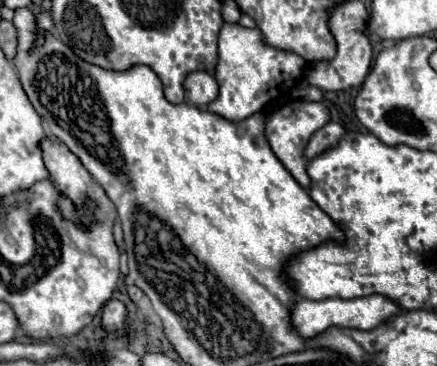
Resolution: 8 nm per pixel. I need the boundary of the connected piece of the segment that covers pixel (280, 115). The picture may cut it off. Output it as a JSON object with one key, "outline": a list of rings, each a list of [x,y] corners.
{"outline":[[[300,99],[286,103],[278,111],[274,111],[266,121],[266,137],[268,137],[272,151],[276,153],[276,157],[282,161],[282,165],[292,173],[292,177],[304,189],[308,189],[308,185],[310,185],[308,173],[306,173],[308,159],[304,157],[304,149],[306,149],[310,137],[328,123],[330,123],[330,111],[324,103],[312,103],[312,101],[300,101]]]}

